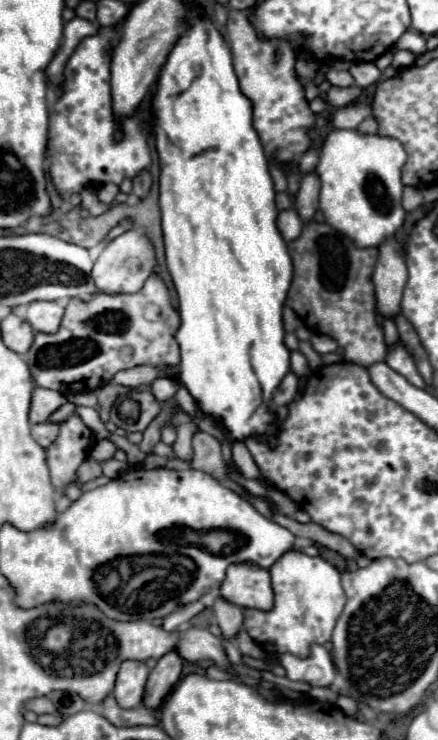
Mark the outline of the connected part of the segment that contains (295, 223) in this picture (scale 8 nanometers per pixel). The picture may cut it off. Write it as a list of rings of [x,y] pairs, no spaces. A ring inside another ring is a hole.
[[[294,209],[280,211],[276,223],[278,223],[278,229],[286,241],[294,241],[302,231],[302,221]]]

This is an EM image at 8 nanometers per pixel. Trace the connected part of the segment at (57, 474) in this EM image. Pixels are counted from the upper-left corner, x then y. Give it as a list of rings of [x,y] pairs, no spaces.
[[[72,415],[64,423],[60,423],[60,433],[52,447],[46,449],[46,463],[50,469],[52,485],[58,493],[76,481],[74,473],[80,463],[86,459],[86,449],[80,449],[80,419]]]

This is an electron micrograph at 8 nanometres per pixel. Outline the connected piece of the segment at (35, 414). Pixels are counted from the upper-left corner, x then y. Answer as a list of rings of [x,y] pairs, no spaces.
[[[36,387],[32,391],[32,405],[30,405],[30,421],[32,423],[40,423],[46,421],[50,413],[54,413],[60,405],[66,403],[66,397],[58,391],[50,391],[50,389],[42,389]]]

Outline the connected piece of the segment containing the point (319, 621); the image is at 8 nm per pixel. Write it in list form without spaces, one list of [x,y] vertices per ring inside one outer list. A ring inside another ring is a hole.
[[[300,551],[284,553],[272,567],[274,609],[244,609],[244,629],[268,655],[308,655],[308,647],[330,641],[336,619],[340,617],[346,597],[340,583],[340,571],[322,557],[310,557]]]

